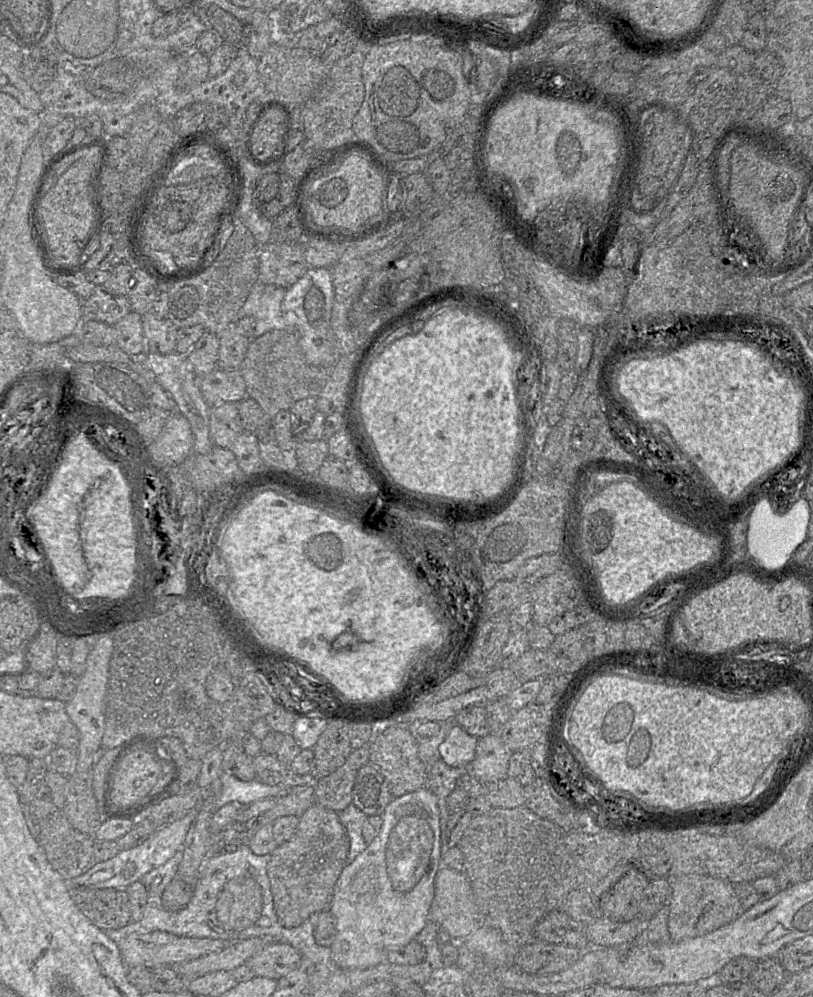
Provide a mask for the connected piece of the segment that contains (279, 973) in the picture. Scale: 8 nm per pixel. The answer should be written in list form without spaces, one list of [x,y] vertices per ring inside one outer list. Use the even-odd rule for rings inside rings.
[[[270,942],[245,965],[257,977],[279,980],[301,965],[301,955],[290,944]]]

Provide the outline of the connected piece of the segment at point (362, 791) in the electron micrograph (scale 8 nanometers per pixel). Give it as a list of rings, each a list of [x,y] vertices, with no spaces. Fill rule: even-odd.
[[[371,763],[362,766],[352,789],[352,803],[368,816],[382,816],[392,801],[390,787],[381,772]]]

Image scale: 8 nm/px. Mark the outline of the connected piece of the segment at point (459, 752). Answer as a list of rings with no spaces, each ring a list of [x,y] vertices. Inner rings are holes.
[[[455,723],[438,746],[438,758],[449,766],[464,768],[474,759],[477,743],[477,737]]]

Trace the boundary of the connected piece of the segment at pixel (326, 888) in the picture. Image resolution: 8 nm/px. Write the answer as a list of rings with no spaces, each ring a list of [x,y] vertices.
[[[314,803],[299,816],[297,829],[270,854],[267,865],[274,910],[282,926],[297,927],[313,913],[329,909],[349,847],[347,832],[337,812]]]

